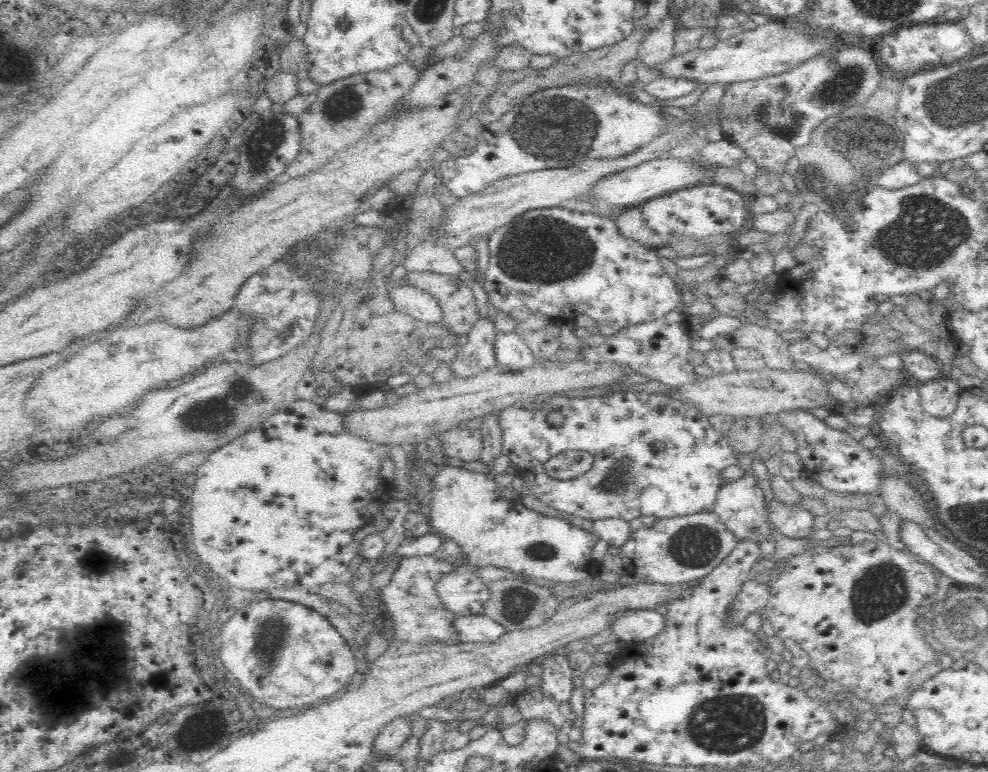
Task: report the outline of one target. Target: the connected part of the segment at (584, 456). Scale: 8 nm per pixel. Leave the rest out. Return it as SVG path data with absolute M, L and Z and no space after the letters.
M566 450L552 456L544 464L545 472L554 479L569 480L586 474L593 465L594 456L585 450Z

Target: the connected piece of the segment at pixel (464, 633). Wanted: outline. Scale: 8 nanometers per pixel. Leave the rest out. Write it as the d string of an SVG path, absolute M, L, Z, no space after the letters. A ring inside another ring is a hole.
M483 614L456 618L454 628L462 643L496 641L505 629Z

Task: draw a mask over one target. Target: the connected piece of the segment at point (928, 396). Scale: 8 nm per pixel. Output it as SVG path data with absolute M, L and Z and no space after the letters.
M935 373L916 389L921 397L921 406L927 414L946 417L957 410L961 389L954 378Z

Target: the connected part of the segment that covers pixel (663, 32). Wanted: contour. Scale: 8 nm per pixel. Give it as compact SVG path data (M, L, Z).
M671 12L662 20L660 28L648 32L640 45L636 59L648 68L654 68L672 57L676 34L675 21L676 17Z

